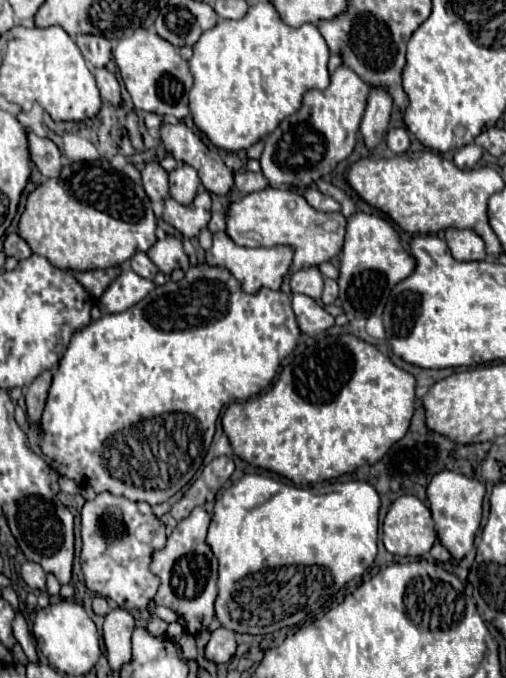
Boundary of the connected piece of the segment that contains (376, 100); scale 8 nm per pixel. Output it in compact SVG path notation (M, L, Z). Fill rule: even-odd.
M373 86L369 100L367 100L365 116L361 120L361 134L369 148L375 148L381 142L381 138L389 126L391 110L393 110L391 94L381 86Z

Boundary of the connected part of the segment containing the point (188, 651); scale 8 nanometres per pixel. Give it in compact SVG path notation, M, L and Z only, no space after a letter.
M187 632L177 640L177 646L181 648L181 652L183 652L183 656L185 656L187 660L191 660L193 654L197 652L197 650L195 650L195 638L193 638L191 634L187 634Z

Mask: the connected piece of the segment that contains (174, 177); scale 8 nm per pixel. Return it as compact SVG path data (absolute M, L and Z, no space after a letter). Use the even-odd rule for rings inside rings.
M179 164L173 172L169 172L169 194L181 204L189 204L199 188L197 170L189 164Z

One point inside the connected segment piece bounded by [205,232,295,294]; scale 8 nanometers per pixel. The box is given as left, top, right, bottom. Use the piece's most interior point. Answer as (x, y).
(256, 268)

